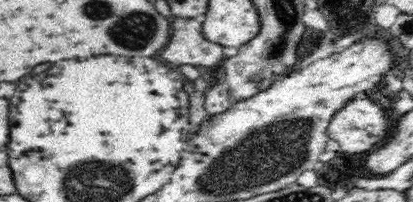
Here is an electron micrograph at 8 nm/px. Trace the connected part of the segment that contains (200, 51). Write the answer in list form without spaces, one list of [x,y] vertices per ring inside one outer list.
[[[174,18],[167,45],[161,57],[175,65],[220,65],[224,57],[222,45],[207,41],[201,33],[200,23],[195,19]]]

